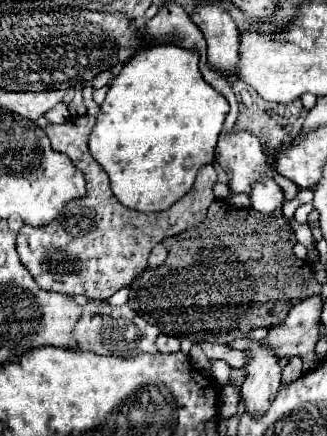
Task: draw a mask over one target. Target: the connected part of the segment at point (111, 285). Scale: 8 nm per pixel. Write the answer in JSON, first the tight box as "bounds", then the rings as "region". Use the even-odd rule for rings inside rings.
{"bounds":[17,116,217,300],"region":[[[79,116],[67,120],[65,124],[49,124],[45,128],[53,150],[67,154],[85,174],[87,196],[83,200],[67,204],[61,218],[57,218],[49,226],[23,226],[17,236],[17,252],[25,268],[33,274],[43,290],[63,292],[71,296],[83,294],[93,300],[107,300],[119,288],[129,286],[141,272],[147,270],[147,258],[163,238],[181,234],[205,220],[207,208],[215,200],[213,186],[217,182],[217,172],[211,164],[203,166],[193,188],[165,212],[145,214],[129,210],[115,198],[105,170],[89,154],[87,140],[93,124],[93,118]]]}

